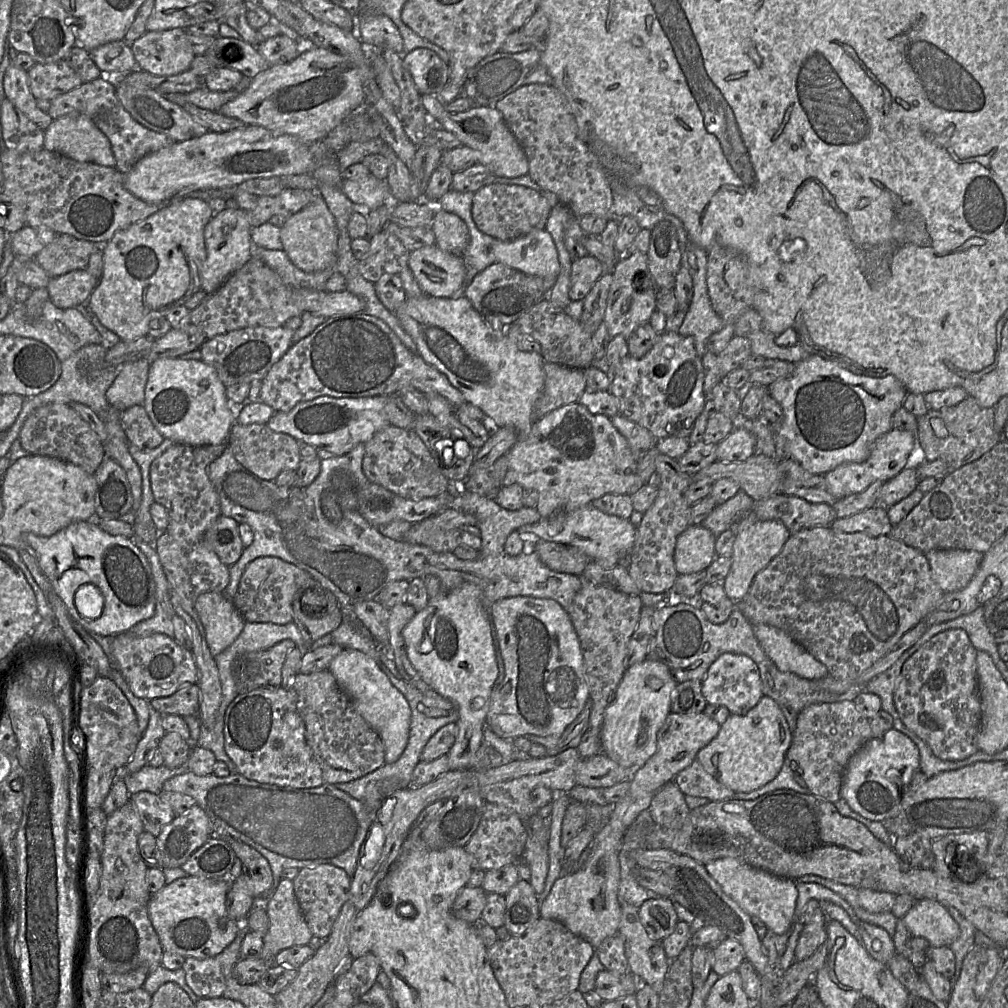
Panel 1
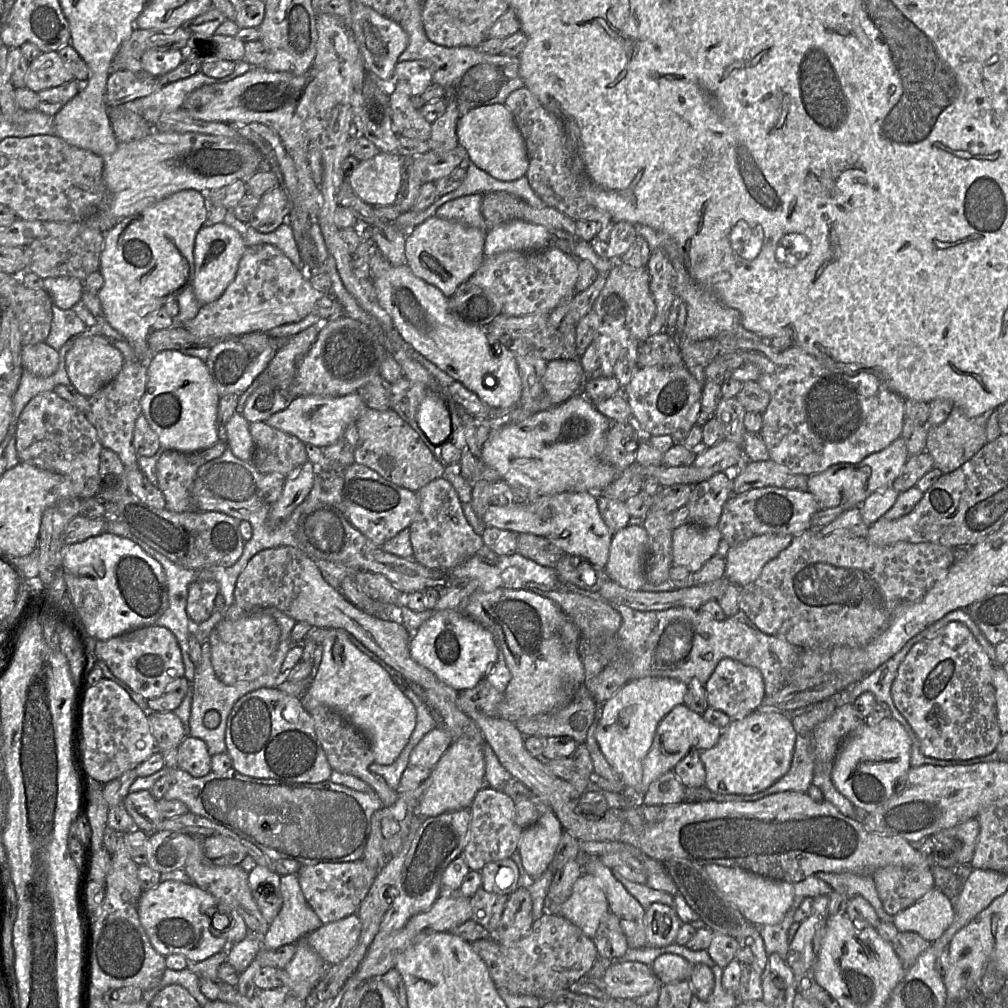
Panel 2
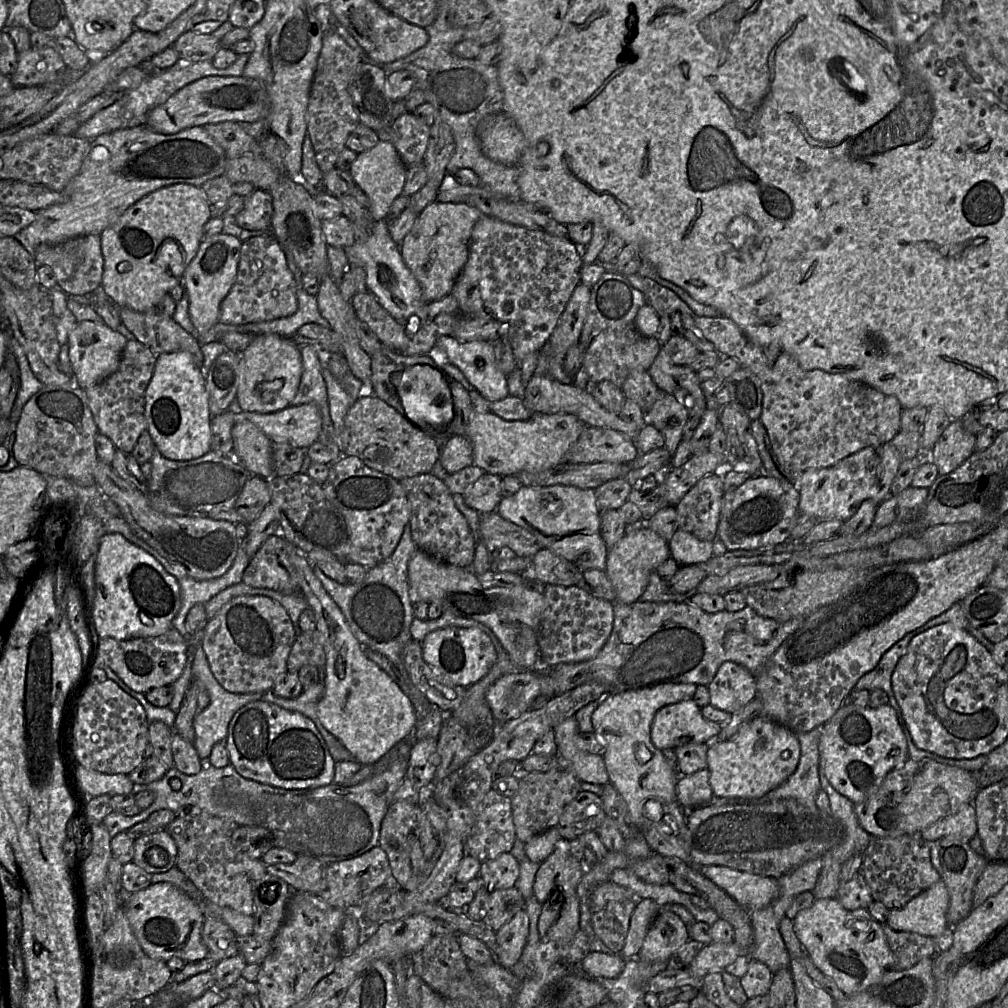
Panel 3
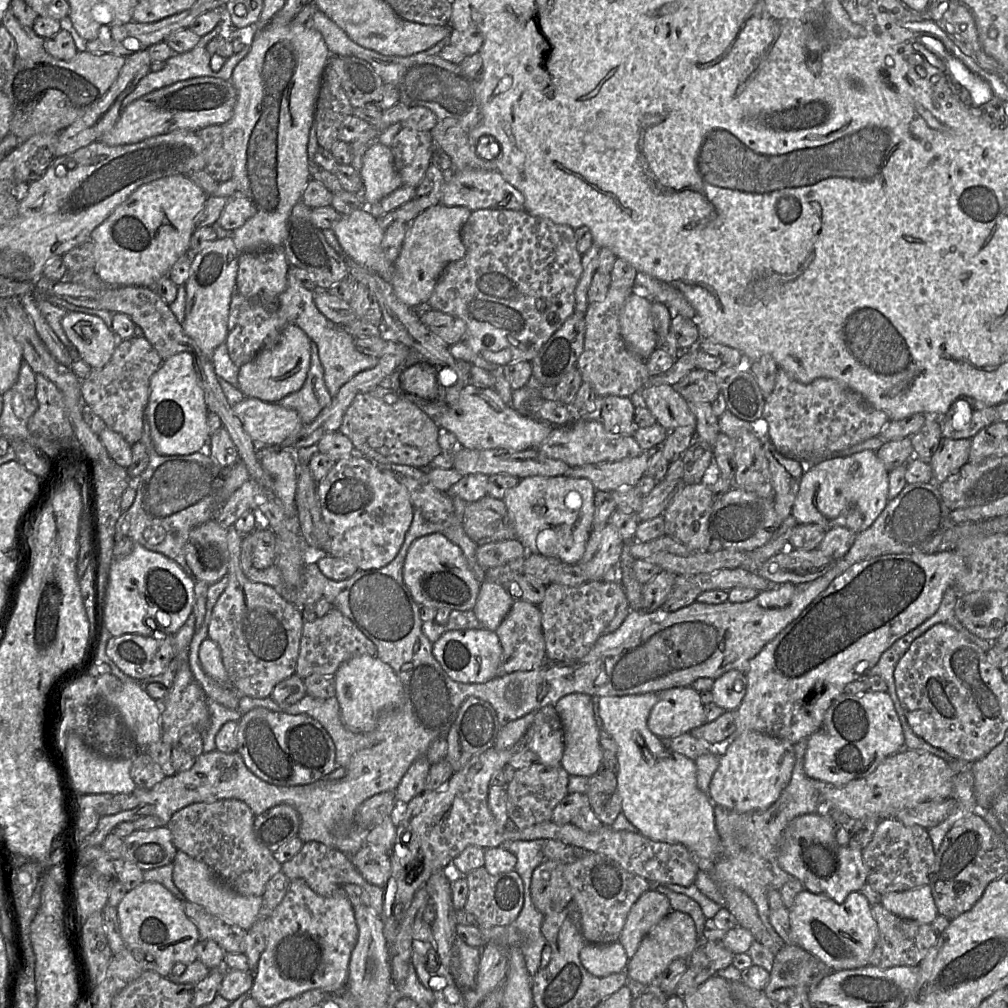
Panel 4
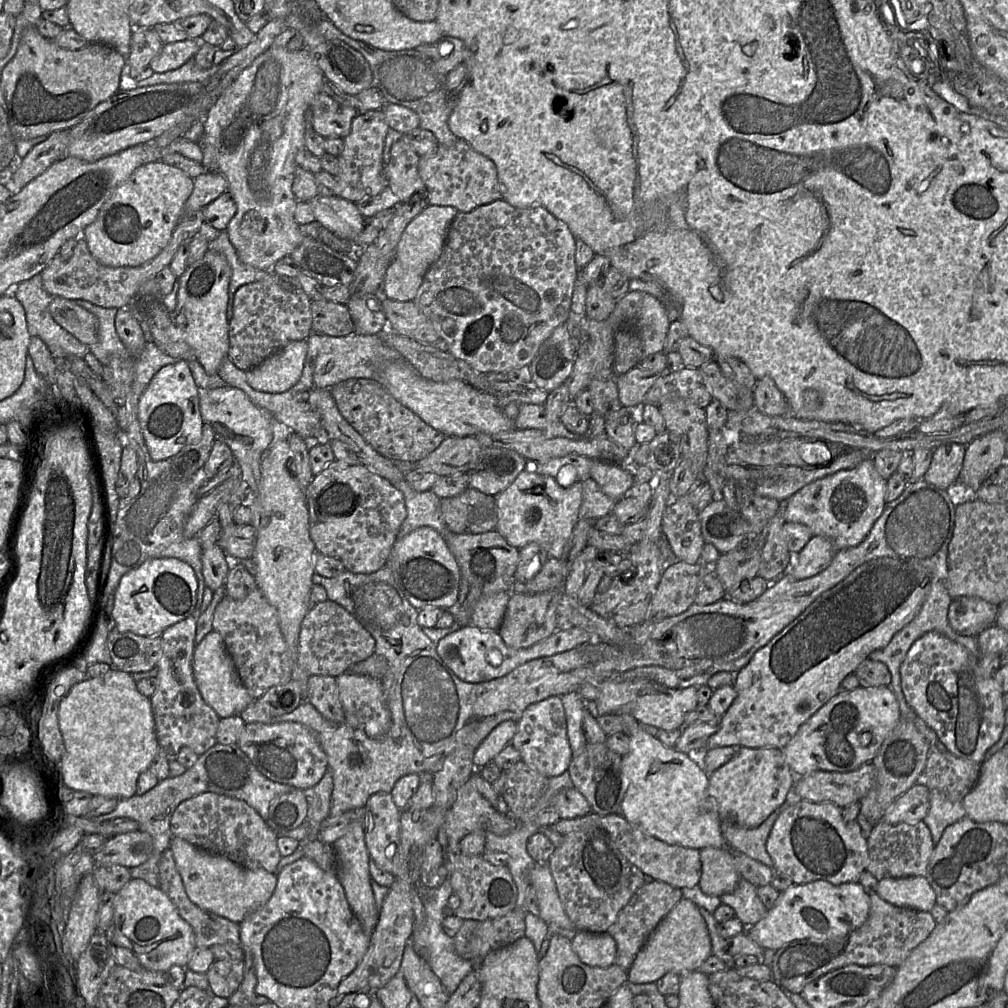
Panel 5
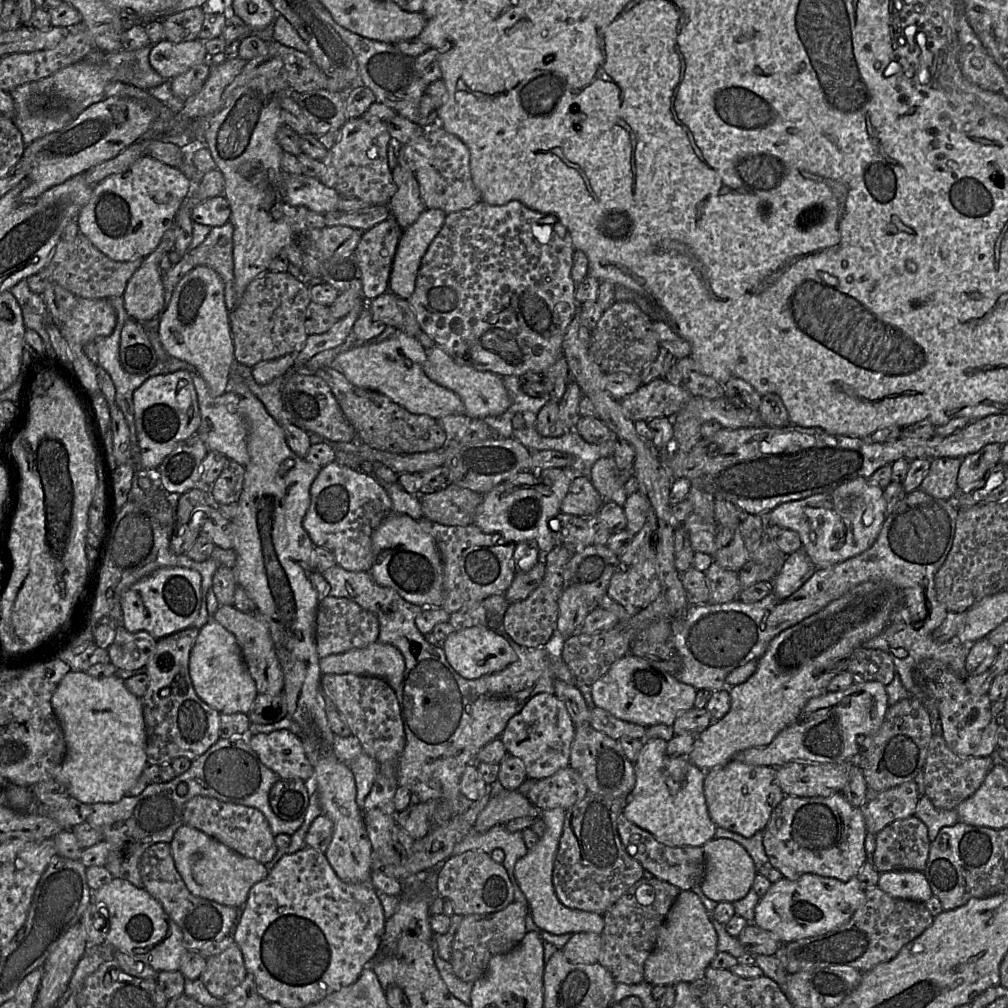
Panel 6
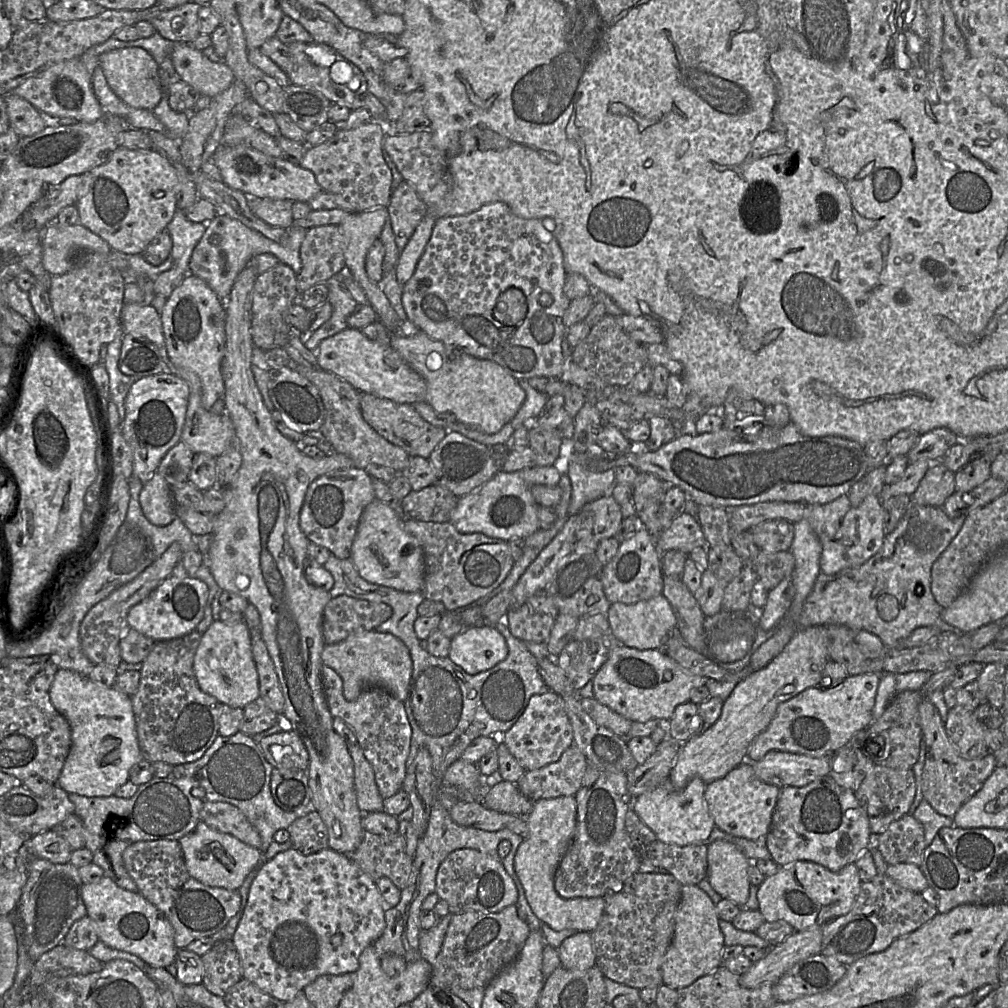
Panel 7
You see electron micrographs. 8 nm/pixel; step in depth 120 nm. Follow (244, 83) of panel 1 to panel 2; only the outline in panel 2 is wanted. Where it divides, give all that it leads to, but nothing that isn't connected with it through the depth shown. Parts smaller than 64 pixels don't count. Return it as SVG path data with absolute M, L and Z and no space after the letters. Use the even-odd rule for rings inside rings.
M241 60L236 62L234 71L226 77L213 78L199 71L188 78L169 83L149 96L127 102L124 105L153 125L162 112L172 112L182 108L186 97L194 90L208 84L229 82L244 75L251 68L248 62Z

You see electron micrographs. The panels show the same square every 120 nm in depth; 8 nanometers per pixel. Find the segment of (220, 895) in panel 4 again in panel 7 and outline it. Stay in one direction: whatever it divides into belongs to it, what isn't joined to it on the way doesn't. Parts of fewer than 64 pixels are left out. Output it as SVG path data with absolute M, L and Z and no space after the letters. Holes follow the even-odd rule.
M199 821L195 829L178 840L188 873L202 884L238 890L245 878L256 869L261 859L259 849L247 845L230 834L212 829Z

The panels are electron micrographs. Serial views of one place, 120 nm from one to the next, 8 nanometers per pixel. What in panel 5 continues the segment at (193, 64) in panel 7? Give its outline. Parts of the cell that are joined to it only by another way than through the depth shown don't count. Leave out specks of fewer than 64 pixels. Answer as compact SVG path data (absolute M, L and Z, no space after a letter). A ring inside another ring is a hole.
M201 36L194 39L173 42L163 45L161 52L150 62L150 68L155 73L175 70L195 56L202 45L206 43Z

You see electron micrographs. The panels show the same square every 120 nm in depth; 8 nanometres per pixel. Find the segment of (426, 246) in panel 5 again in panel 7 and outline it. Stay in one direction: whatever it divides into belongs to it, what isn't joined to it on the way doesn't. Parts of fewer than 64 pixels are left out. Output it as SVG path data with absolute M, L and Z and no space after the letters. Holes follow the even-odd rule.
M426 214L400 253L396 265L396 278L401 285L404 286L413 276L416 265L430 240L435 222L433 216Z

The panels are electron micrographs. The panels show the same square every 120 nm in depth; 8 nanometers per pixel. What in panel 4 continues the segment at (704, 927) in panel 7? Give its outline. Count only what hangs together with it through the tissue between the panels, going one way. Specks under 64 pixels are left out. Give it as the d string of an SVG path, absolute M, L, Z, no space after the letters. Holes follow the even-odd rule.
M672 910L643 938L636 953L628 961L626 973L629 978L645 985L657 982L672 961L679 958L689 959L696 945L696 927L691 916Z

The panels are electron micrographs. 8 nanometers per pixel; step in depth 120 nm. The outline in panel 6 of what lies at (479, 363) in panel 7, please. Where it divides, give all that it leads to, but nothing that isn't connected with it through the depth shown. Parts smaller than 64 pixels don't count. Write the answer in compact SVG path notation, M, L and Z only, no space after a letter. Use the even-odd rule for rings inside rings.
M437 345L426 350L423 369L433 382L453 391L460 397L464 406L464 415L468 417L483 419L487 416L499 416L511 405L511 399L504 386L502 376L460 365Z

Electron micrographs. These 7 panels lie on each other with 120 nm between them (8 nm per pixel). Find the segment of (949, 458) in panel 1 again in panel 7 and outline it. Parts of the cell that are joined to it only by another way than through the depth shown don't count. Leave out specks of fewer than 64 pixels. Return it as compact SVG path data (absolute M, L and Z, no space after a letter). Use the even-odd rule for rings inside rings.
M937 461L932 462L916 491L911 495L911 500L919 505L942 507L954 492L955 473L942 461Z

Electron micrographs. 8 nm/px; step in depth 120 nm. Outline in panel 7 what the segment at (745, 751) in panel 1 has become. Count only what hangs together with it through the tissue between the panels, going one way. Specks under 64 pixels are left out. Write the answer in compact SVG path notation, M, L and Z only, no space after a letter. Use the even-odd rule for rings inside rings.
M743 761L725 777L706 784L705 802L717 827L734 836L756 840L766 836L780 789L757 777L749 761Z

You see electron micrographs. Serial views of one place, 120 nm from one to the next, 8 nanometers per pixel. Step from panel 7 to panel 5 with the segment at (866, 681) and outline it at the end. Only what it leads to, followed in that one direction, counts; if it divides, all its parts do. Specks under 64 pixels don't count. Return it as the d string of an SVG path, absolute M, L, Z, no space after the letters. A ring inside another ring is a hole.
M859 686L831 698L801 725L781 750L791 772L797 777L814 771L851 772L871 763L899 720L899 705L890 687Z

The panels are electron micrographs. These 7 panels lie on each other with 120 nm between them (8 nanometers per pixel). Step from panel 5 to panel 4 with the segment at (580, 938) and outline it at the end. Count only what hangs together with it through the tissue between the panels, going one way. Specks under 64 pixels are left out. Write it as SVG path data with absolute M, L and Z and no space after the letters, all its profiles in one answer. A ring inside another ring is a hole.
M619 941L609 944L586 942L579 953L583 967L597 977L625 971L628 957Z

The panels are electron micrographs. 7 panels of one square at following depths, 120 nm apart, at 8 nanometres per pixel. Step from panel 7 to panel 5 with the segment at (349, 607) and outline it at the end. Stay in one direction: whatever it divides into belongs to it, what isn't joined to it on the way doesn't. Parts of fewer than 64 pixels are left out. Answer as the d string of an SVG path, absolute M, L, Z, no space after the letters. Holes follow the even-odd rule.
M327 599L310 609L304 617L298 640L298 664L310 675L336 678L375 650L372 635L341 605Z

